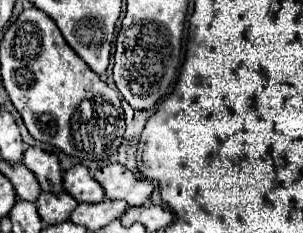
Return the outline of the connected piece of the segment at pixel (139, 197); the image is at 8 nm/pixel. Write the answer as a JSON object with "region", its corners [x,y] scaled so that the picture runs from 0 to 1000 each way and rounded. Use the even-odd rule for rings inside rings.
{"region":[[[356,704],[343,721],[323,721],[310,764],[343,807],[350,850],[416,858],[422,884],[469,884],[495,850],[502,815],[508,815],[502,781],[449,764],[403,704]]]}

